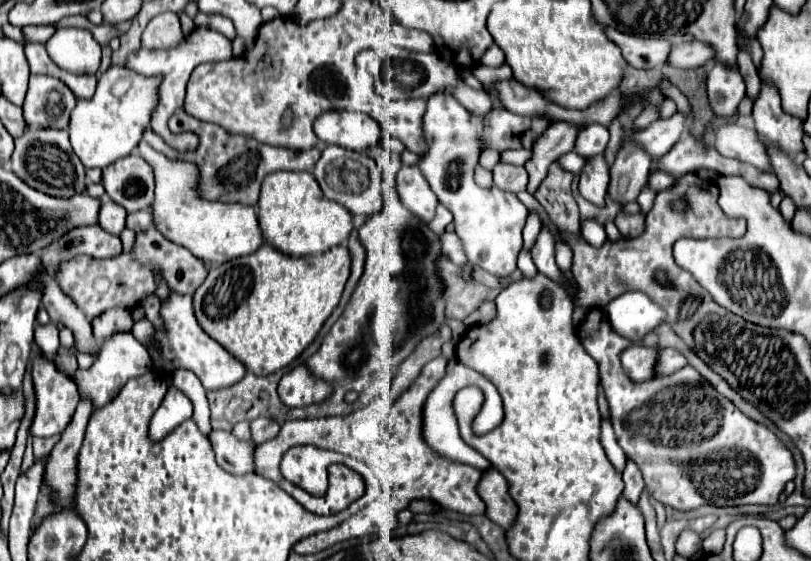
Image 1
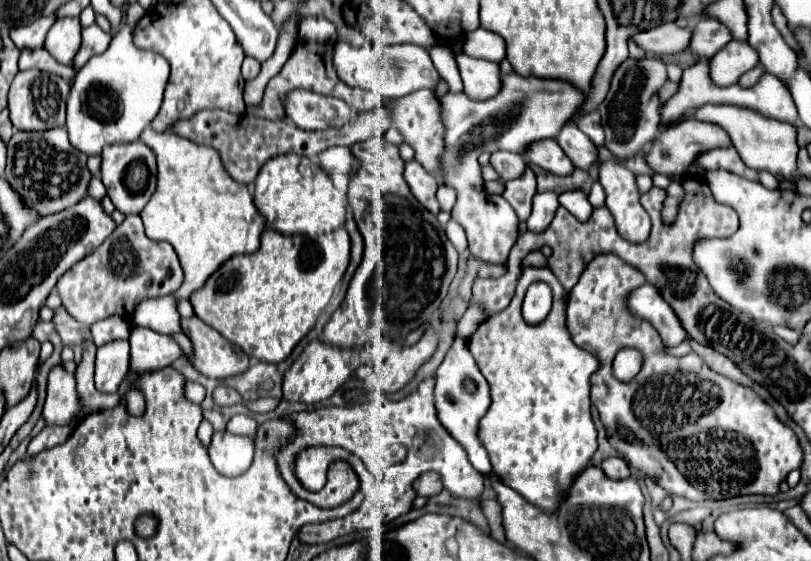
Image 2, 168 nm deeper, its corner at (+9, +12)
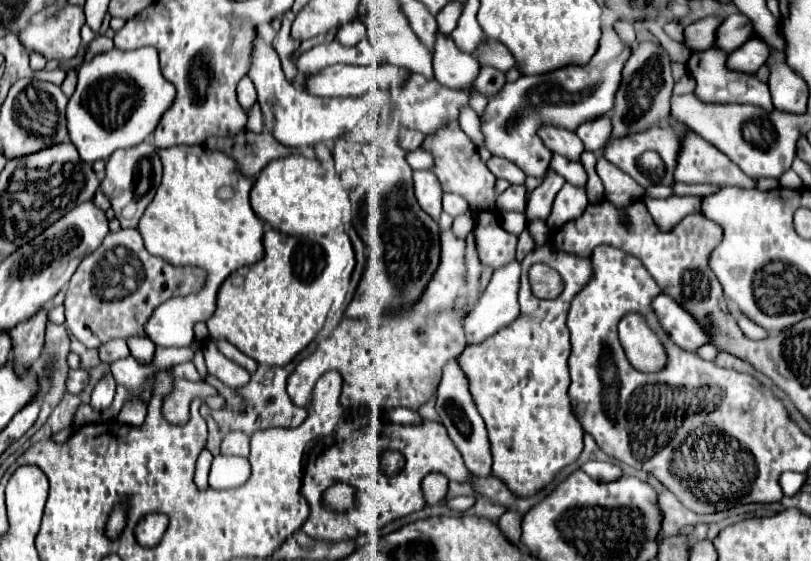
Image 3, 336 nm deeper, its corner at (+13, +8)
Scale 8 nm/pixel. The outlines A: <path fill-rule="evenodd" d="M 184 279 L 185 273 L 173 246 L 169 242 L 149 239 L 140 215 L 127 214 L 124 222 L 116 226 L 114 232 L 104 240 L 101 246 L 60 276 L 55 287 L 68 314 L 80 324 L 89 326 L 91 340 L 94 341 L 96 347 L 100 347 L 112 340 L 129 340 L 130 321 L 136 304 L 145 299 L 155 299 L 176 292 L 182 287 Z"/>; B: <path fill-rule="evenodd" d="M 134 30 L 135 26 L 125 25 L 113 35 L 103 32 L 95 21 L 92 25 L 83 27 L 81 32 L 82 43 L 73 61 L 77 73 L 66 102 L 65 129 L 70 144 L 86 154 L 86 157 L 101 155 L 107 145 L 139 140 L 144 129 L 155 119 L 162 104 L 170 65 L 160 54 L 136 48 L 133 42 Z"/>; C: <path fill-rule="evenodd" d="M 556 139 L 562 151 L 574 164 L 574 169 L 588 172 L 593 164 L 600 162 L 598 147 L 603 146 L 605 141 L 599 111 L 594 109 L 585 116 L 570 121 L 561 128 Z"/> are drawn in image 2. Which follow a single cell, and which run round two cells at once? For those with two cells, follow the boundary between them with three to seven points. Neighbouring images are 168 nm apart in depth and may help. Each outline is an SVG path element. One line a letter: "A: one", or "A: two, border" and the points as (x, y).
A: two, border (129, 322), (121, 315), (112, 314), (106, 318), (98, 319), (90, 327)
B: two, border (113, 35), (103, 51), (93, 55), (77, 69)
C: two, border (575, 120), (575, 124), (598, 146)

